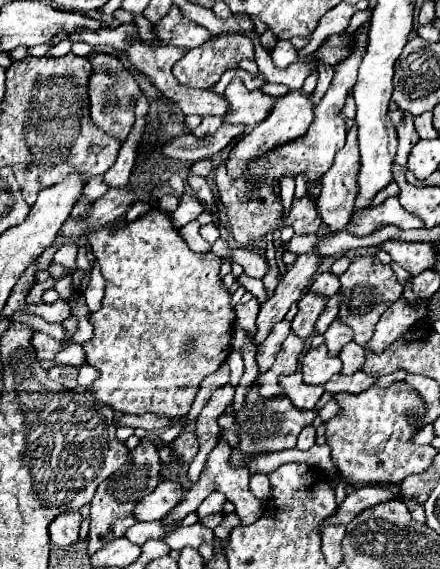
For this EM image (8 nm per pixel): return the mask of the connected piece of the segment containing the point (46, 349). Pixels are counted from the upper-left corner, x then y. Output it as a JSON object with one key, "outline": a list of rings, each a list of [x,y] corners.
{"outline":[[[34,331],[32,339],[30,339],[30,345],[34,347],[36,351],[36,359],[54,359],[54,353],[58,349],[58,341],[54,341],[50,335],[44,335],[40,331]]]}

